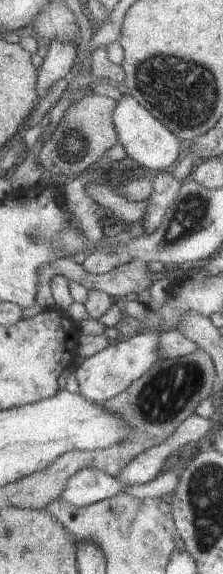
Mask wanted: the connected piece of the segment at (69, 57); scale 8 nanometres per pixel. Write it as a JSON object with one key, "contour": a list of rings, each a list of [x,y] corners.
{"contour":[[[53,40],[53,42],[50,42],[43,64],[38,69],[39,97],[47,96],[47,92],[50,92],[49,90],[61,78],[69,79],[69,70],[71,70],[75,62],[75,56],[77,56],[77,44],[77,42],[65,44],[65,40]]]}

